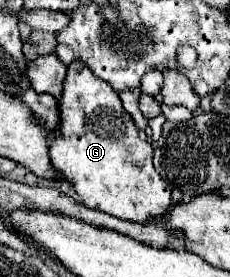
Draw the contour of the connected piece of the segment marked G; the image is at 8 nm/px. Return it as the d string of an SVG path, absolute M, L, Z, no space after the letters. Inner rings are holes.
M76 62L68 68L68 78L64 82L64 92L58 98L58 114L60 122L52 130L54 138L50 138L50 164L54 170L58 170L66 182L76 190L76 194L82 198L86 208L106 212L110 216L140 222L146 224L150 218L158 220L166 206L170 206L170 188L160 178L152 164L152 146L150 142L144 142L140 138L138 128L132 122L132 116L122 108L122 102L118 94L100 78L96 78L88 66L82 62Z

